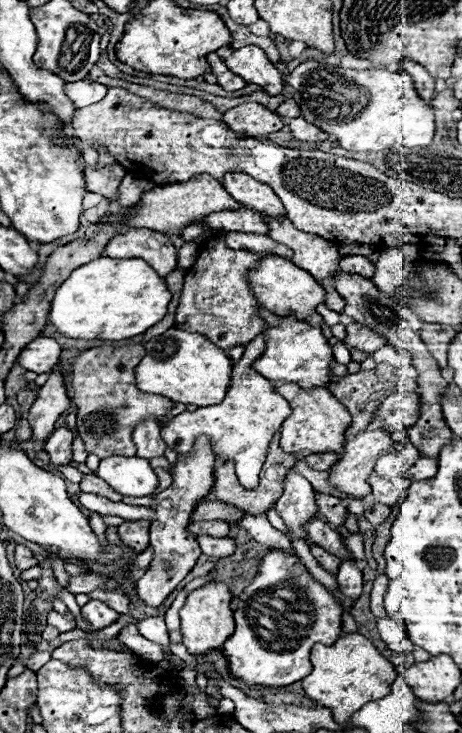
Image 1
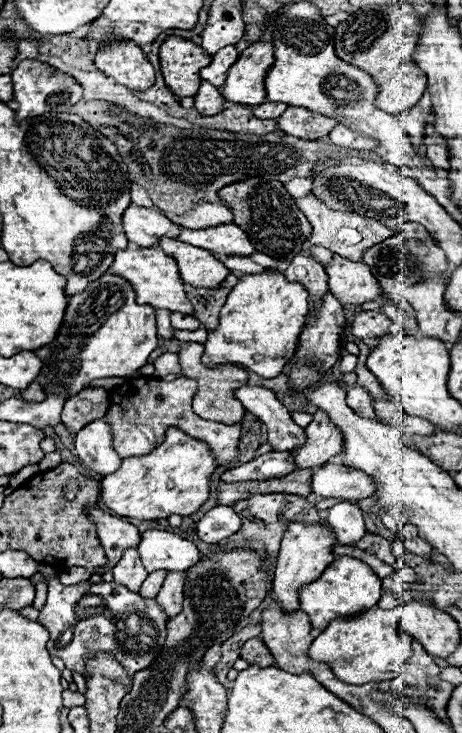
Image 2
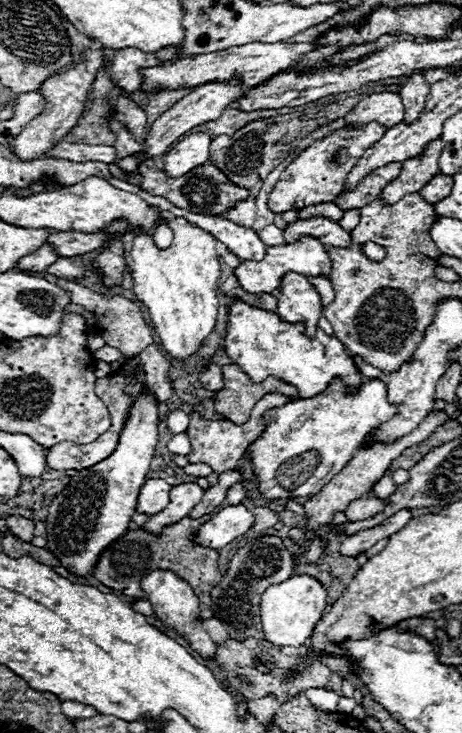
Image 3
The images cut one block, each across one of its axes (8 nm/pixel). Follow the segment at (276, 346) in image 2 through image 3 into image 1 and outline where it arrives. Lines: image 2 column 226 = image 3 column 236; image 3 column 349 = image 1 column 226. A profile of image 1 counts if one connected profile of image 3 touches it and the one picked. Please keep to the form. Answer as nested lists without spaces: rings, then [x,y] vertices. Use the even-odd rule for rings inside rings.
[[[168,328],[164,334],[146,342],[144,348],[148,354],[136,368],[136,382],[142,392],[160,394],[172,402],[196,406],[212,406],[224,400],[226,388],[230,384],[232,360],[224,350],[208,342],[204,334]]]

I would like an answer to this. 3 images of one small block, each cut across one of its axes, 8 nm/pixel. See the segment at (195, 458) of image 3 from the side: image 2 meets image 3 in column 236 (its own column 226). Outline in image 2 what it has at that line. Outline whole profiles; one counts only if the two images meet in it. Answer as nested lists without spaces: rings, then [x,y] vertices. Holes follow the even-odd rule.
[[[178,376],[172,382],[156,380],[156,378],[126,378],[124,384],[116,386],[110,392],[110,406],[104,420],[112,430],[112,444],[120,458],[142,456],[148,454],[164,440],[164,432],[168,426],[176,426],[186,432],[190,438],[208,442],[210,450],[216,456],[218,464],[234,466],[238,462],[238,440],[240,440],[240,424],[228,426],[212,420],[202,420],[192,412],[192,398],[196,396],[196,380],[186,376]]]

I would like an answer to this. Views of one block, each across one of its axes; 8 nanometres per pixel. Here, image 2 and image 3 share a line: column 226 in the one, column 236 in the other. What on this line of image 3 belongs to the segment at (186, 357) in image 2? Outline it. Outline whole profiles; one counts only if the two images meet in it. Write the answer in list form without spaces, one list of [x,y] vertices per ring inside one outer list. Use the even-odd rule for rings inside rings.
[[[228,364],[222,366],[224,374],[224,390],[216,392],[214,406],[216,410],[226,416],[234,424],[246,424],[250,418],[250,412],[254,404],[268,392],[280,392],[288,398],[296,398],[298,390],[292,388],[286,382],[280,382],[276,378],[268,378],[260,384],[254,384],[246,372],[242,372],[240,366]]]

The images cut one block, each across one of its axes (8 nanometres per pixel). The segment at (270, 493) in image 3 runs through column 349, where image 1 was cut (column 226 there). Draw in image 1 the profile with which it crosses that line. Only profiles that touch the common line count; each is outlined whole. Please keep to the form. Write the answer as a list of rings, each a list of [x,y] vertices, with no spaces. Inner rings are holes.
[[[258,334],[252,342],[246,344],[244,356],[234,364],[226,398],[216,406],[198,408],[194,412],[186,410],[174,416],[170,424],[166,424],[160,432],[162,440],[182,456],[190,454],[196,438],[206,436],[210,440],[216,460],[232,460],[236,464],[236,476],[240,484],[248,490],[258,486],[258,474],[264,464],[270,438],[280,430],[282,422],[292,414],[290,404],[280,394],[274,392],[270,380],[252,370],[252,362],[260,356],[262,350],[264,350],[264,336]]]

